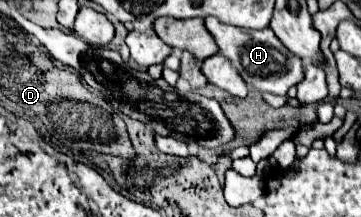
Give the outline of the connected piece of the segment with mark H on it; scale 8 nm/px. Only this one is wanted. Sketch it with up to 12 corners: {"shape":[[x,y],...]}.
{"shape":[[205,18],[219,52],[259,92],[287,94],[303,62],[271,28]]}

